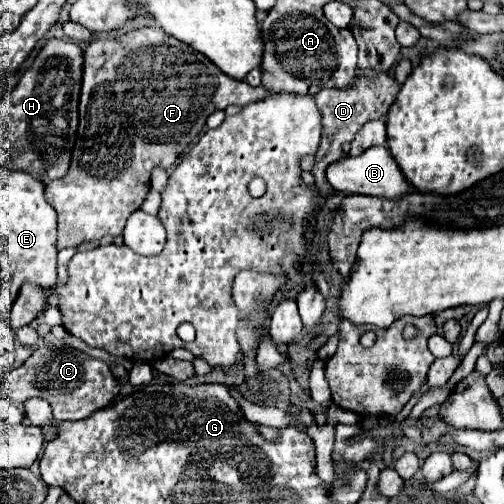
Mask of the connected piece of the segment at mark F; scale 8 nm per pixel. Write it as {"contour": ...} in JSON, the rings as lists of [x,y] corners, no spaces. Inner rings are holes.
{"contour":[[[144,27],[138,31],[128,31],[126,35],[118,37],[118,39],[96,39],[92,41],[86,51],[84,51],[84,63],[82,63],[82,91],[80,91],[80,139],[74,145],[72,151],[72,165],[66,177],[52,181],[50,185],[46,185],[46,201],[56,209],[58,213],[58,249],[64,247],[78,247],[84,241],[96,241],[102,239],[104,235],[122,235],[126,219],[130,217],[132,211],[140,209],[146,193],[148,193],[148,181],[150,181],[150,171],[156,165],[162,165],[164,169],[172,167],[174,161],[182,155],[182,151],[196,141],[196,137],[200,135],[200,131],[206,125],[206,119],[216,111],[216,109],[226,109],[228,105],[248,105],[254,101],[260,101],[264,97],[268,97],[270,93],[264,91],[264,87],[250,87],[246,81],[236,81],[228,75],[224,75],[216,65],[212,65],[212,61],[208,57],[204,57],[202,53],[194,51],[192,47],[188,47],[186,43],[180,43],[178,39],[170,37],[168,33],[164,33],[160,27]]]}

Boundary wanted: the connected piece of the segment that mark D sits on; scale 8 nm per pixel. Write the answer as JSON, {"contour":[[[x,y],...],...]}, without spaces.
{"contour":[[[380,73],[376,79],[366,79],[366,77],[356,77],[356,83],[348,89],[324,89],[316,93],[316,107],[320,109],[322,115],[322,141],[316,151],[316,165],[312,167],[314,175],[314,185],[320,197],[328,199],[334,195],[334,189],[328,185],[324,169],[332,163],[344,157],[342,153],[342,143],[350,143],[358,129],[372,121],[372,119],[382,119],[386,117],[390,105],[394,103],[396,95],[400,91],[400,83],[394,83],[394,79],[388,73]]]}

